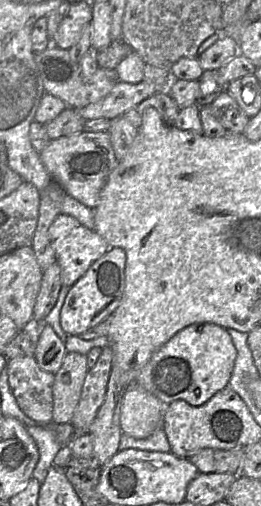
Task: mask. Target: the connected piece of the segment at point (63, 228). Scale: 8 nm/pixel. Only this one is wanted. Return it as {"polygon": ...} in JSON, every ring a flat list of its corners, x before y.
{"polygon":[[59,214,49,228,49,235,56,254,56,262,61,268,63,286,71,287,80,279,93,262,108,250,108,243,94,230,83,226,76,218]]}

